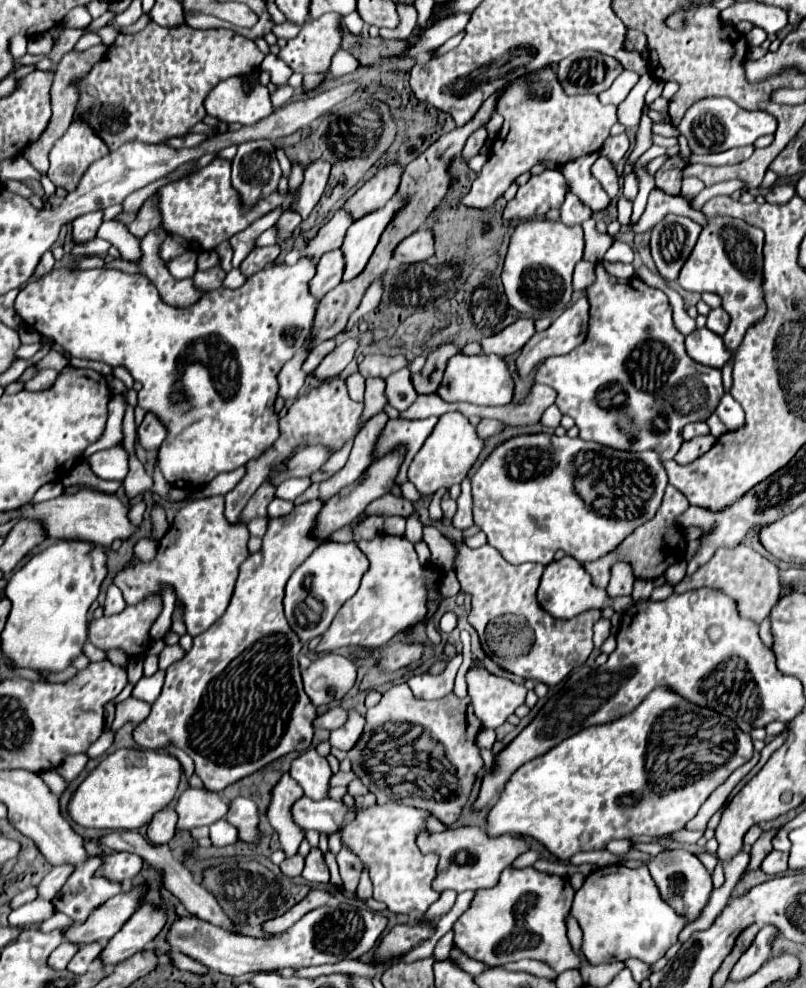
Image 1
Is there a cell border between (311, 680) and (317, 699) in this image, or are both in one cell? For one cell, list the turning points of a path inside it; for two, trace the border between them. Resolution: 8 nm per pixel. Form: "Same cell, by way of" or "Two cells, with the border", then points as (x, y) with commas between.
Same cell, by way of (309, 689)

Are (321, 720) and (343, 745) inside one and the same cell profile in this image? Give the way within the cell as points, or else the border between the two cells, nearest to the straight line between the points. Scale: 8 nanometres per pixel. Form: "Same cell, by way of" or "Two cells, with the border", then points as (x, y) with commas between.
Two cells, with the border (331, 731), (334, 729), (339, 729), (340, 727), (343, 727), (346, 724), (346, 721), (349, 720), (348, 711)

